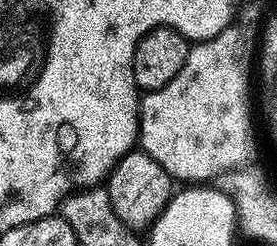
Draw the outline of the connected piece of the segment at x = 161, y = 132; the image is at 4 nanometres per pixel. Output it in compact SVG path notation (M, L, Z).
M236 27L223 29L218 35L214 35L209 41L197 41L189 48L186 55L186 63L182 63L182 71L166 83L166 87L145 92L138 101L138 120L140 131L138 145L143 152L148 153L166 170L168 176L180 183L204 183L208 178L217 178L228 170L235 170L249 160L248 152L252 149L252 113L248 110L248 68L252 65L252 57L248 54L248 41L236 30Z

